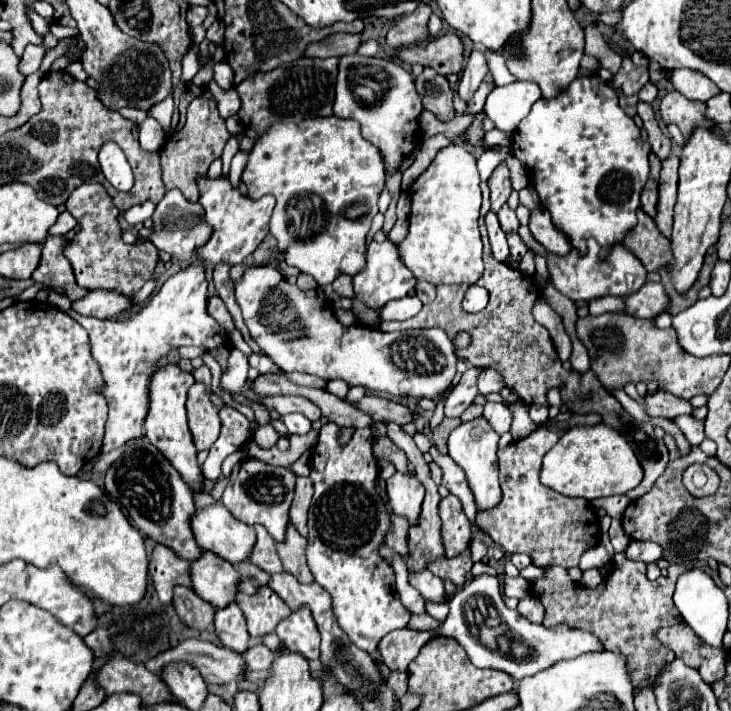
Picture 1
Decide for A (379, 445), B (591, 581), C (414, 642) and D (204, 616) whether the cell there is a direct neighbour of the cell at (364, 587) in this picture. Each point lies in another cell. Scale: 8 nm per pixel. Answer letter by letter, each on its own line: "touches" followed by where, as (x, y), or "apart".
A: touches (372, 451)
B: apart
C: touches (385, 636)
D: apart

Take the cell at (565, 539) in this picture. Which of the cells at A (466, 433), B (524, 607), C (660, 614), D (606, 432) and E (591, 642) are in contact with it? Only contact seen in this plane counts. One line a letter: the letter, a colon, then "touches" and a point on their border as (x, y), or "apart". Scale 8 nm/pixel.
A: touches (498, 481)
B: apart
C: touches (558, 565)
D: touches (541, 466)
E: apart

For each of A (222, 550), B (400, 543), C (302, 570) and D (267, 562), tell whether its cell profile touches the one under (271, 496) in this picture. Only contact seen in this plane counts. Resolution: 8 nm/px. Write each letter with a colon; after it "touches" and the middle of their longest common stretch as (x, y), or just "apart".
A: touches (234, 516)
B: apart
C: touches (285, 535)
D: touches (266, 530)

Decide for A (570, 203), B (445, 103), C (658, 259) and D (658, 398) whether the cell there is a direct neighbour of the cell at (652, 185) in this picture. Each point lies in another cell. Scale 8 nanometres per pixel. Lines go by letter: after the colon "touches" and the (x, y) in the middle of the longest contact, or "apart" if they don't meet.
A: touches (646, 181)
B: apart
C: touches (647, 214)
D: apart

